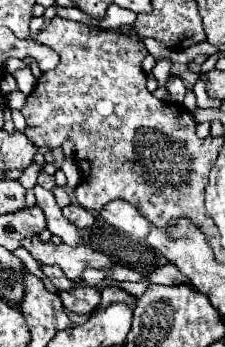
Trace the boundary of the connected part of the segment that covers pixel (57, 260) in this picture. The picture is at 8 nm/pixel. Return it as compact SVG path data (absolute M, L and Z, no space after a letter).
M32 235L32 239L24 239L22 247L42 265L60 265L60 269L72 281L78 281L88 265L96 269L112 265L110 257L94 251L90 245L78 245L78 247L70 247L66 243L54 245L52 241L44 243L40 241L38 235Z

